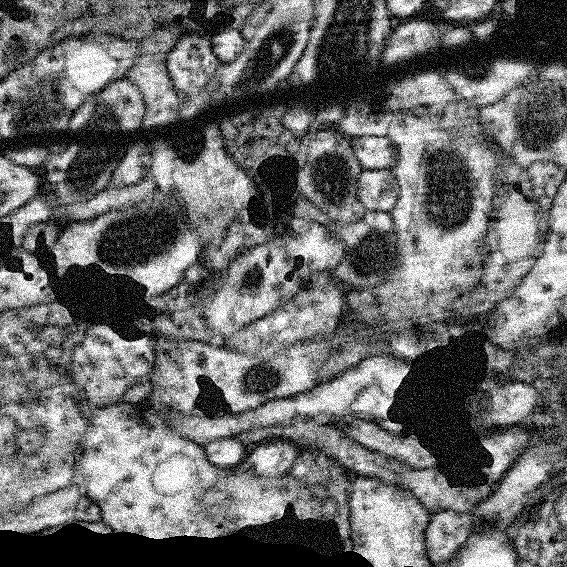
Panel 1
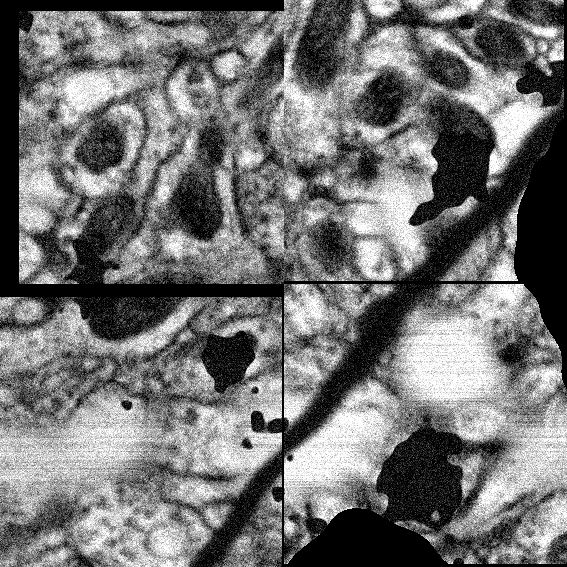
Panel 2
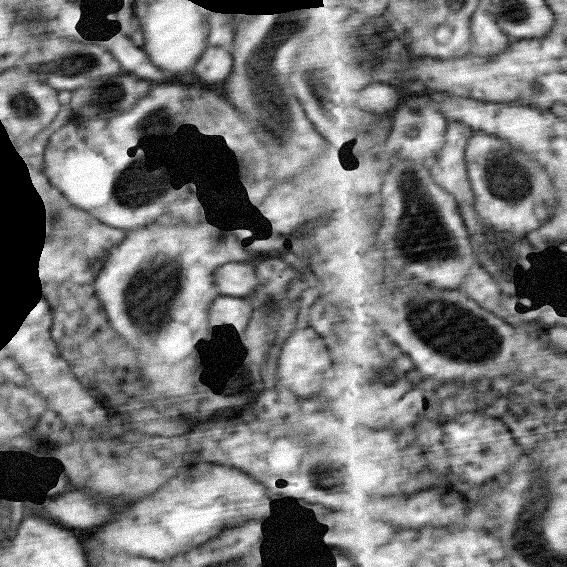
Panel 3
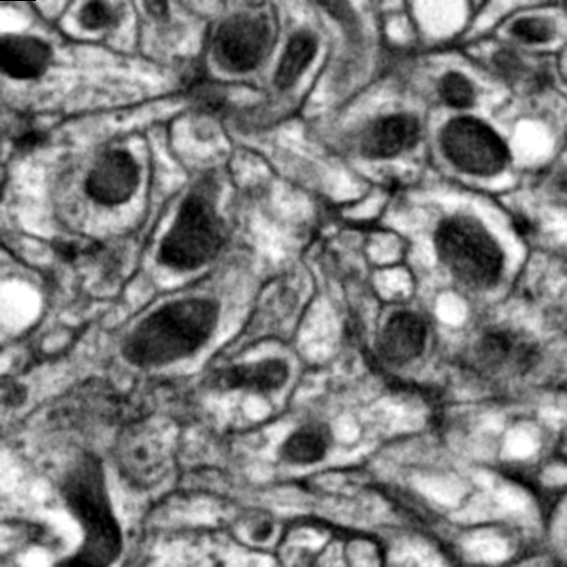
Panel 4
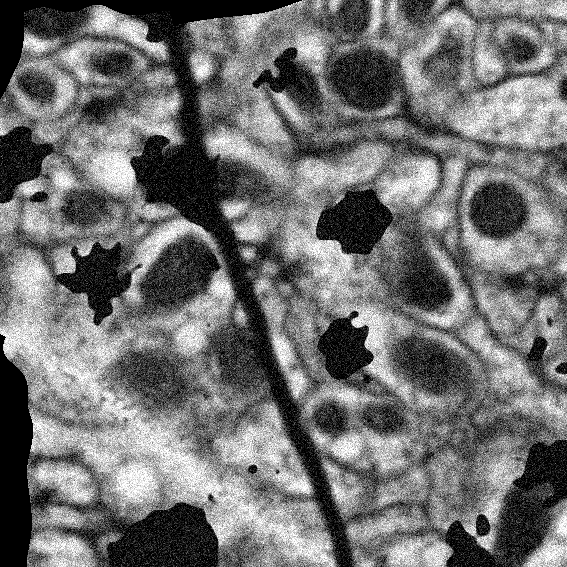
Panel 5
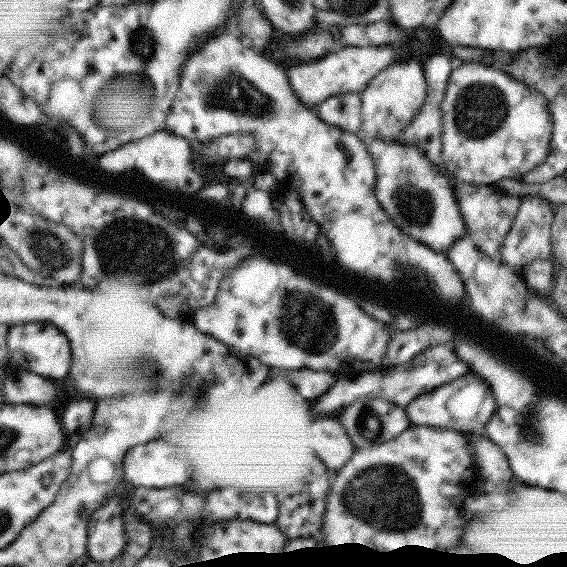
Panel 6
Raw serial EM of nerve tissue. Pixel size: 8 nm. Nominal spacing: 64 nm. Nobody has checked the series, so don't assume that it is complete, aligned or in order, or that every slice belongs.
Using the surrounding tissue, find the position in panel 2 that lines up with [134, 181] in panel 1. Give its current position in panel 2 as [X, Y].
[148, 254]

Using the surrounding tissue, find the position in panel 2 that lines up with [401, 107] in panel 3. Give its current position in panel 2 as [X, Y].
[209, 75]

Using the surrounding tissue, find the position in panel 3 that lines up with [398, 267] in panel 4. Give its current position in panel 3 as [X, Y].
[225, 299]

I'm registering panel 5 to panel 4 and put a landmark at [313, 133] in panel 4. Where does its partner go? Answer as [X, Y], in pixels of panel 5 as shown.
[285, 173]

